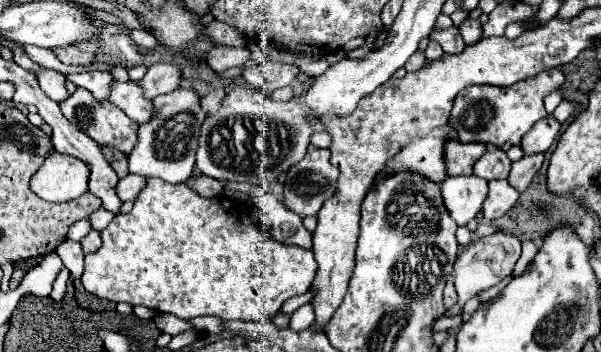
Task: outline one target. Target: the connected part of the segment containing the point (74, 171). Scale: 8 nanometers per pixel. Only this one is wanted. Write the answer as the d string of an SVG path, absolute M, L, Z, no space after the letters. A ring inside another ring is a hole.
M50 151L48 159L30 179L30 189L44 201L64 203L88 191L90 169L84 161Z

